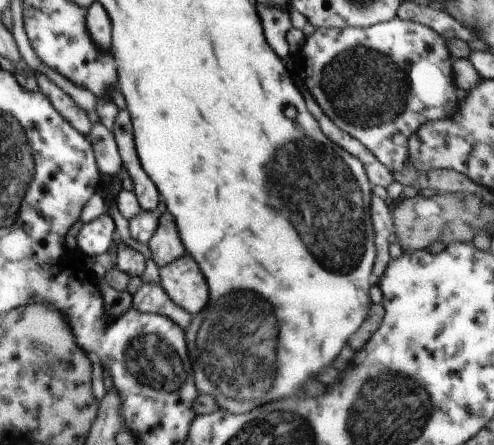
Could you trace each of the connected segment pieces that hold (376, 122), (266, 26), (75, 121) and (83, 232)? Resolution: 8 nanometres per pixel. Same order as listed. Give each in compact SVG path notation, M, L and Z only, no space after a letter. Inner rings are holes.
M397 16L365 28L317 28L305 38L299 51L305 76L296 78L340 129L370 149L391 172L397 172L409 159L410 136L427 121L447 119L458 106L460 92L451 80L454 76L451 76L450 52L445 43L443 37L427 25Z
M258 4L259 16L263 16L263 32L267 32L267 40L271 40L271 48L283 60L287 56L285 32L291 28L290 14L283 7L270 7Z
M34 72L35 80L37 81L39 91L43 93L51 106L57 111L57 114L75 130L87 138L91 123L87 119L85 112L80 110L75 102L65 92L61 91L55 84L53 84L45 75Z
M107 212L83 223L76 236L76 244L86 258L103 254L113 242L115 224Z

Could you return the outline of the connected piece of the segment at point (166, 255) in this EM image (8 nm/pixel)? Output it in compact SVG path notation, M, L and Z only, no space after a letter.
M165 211L158 215L158 225L147 242L149 254L158 267L165 266L186 254L181 244L173 217Z

